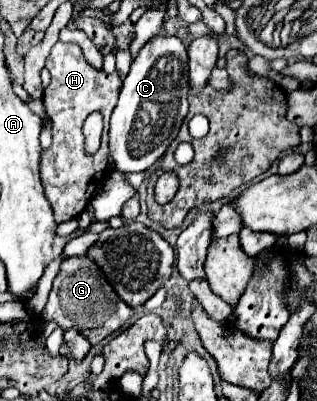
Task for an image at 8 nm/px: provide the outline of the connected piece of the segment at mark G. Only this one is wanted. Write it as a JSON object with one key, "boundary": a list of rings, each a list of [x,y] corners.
{"boundary":[[[74,256],[62,262],[58,276],[54,278],[54,286],[44,308],[44,318],[48,322],[56,322],[64,330],[76,328],[92,346],[96,346],[106,336],[120,330],[128,322],[132,312],[134,310],[116,296],[116,292],[106,282],[104,274],[100,274],[96,264],[84,260],[84,256]]]}

